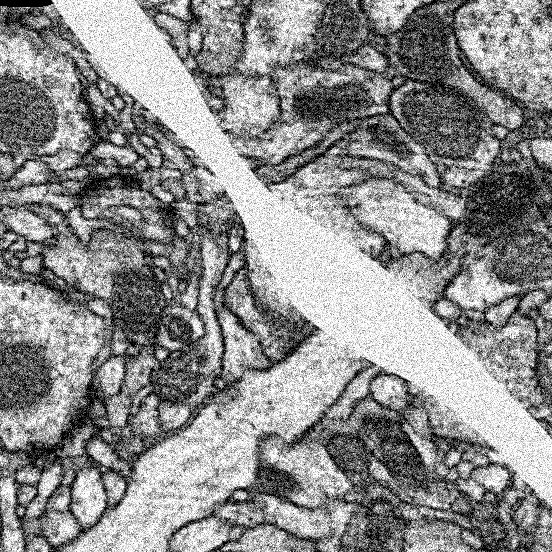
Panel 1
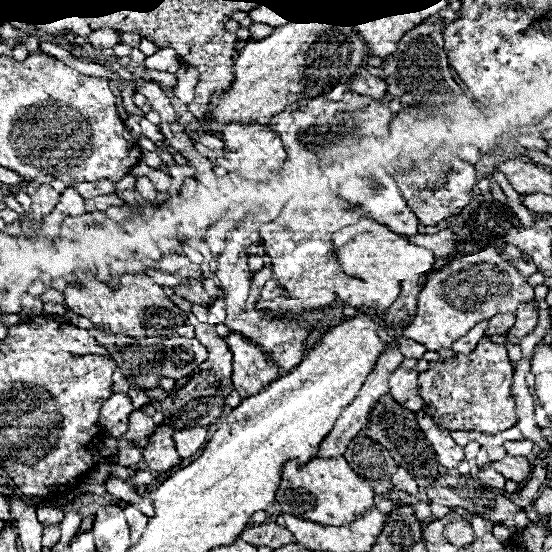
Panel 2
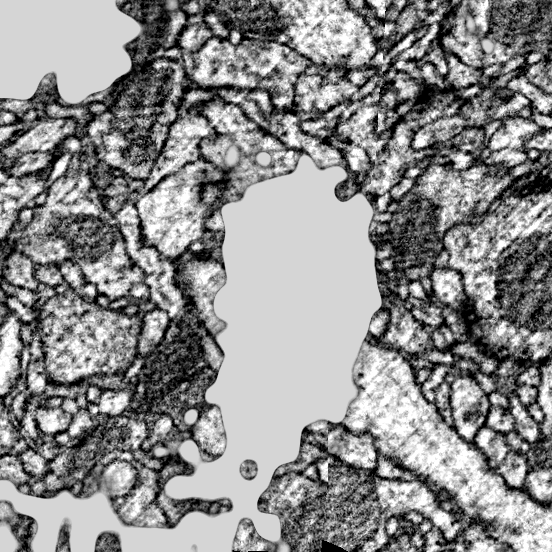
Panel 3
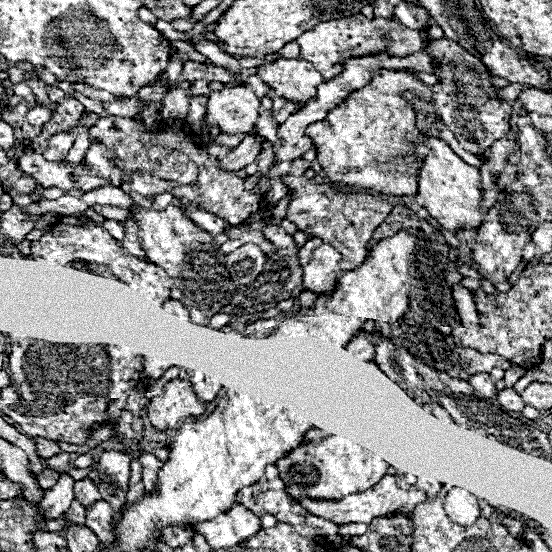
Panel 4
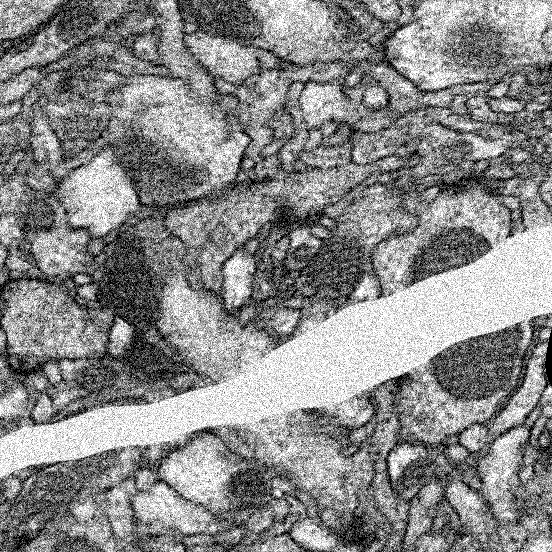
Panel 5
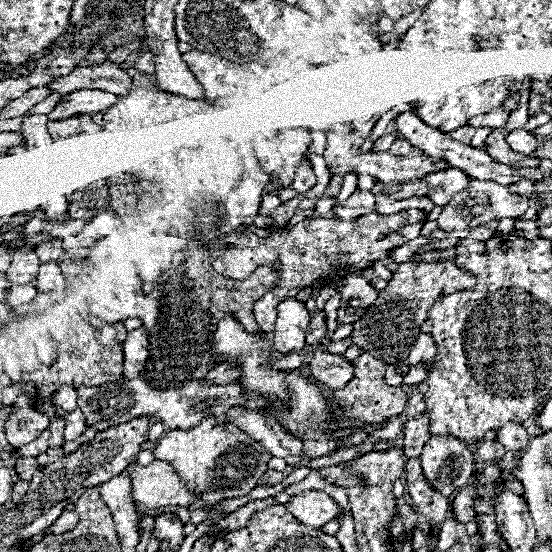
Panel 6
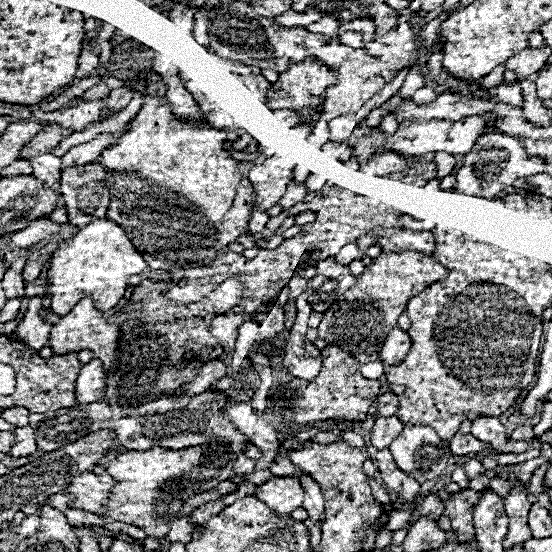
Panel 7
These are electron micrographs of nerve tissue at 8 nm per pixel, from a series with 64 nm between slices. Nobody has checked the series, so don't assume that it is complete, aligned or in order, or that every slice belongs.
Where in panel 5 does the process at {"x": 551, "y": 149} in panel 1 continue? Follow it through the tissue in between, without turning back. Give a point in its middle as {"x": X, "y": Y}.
{"x": 23, "y": 82}

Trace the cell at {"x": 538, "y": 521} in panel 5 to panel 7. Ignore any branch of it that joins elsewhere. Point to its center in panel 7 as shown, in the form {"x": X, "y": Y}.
{"x": 542, "y": 525}

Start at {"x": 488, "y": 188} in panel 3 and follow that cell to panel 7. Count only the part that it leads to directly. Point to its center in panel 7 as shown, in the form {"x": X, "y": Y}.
{"x": 360, "y": 321}

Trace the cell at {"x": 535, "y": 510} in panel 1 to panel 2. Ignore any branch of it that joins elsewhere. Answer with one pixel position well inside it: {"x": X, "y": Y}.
{"x": 545, "y": 504}

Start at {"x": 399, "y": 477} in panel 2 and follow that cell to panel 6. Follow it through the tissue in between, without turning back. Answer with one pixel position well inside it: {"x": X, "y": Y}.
{"x": 116, "y": 492}

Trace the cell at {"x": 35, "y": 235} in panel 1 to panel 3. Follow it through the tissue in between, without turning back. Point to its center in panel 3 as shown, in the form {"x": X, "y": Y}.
{"x": 514, "y": 131}

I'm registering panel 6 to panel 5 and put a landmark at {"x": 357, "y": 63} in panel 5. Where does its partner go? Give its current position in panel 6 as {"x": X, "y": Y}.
{"x": 380, "y": 117}

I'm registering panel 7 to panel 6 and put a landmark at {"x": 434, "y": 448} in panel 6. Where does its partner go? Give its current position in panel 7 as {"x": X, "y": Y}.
{"x": 408, "y": 439}

